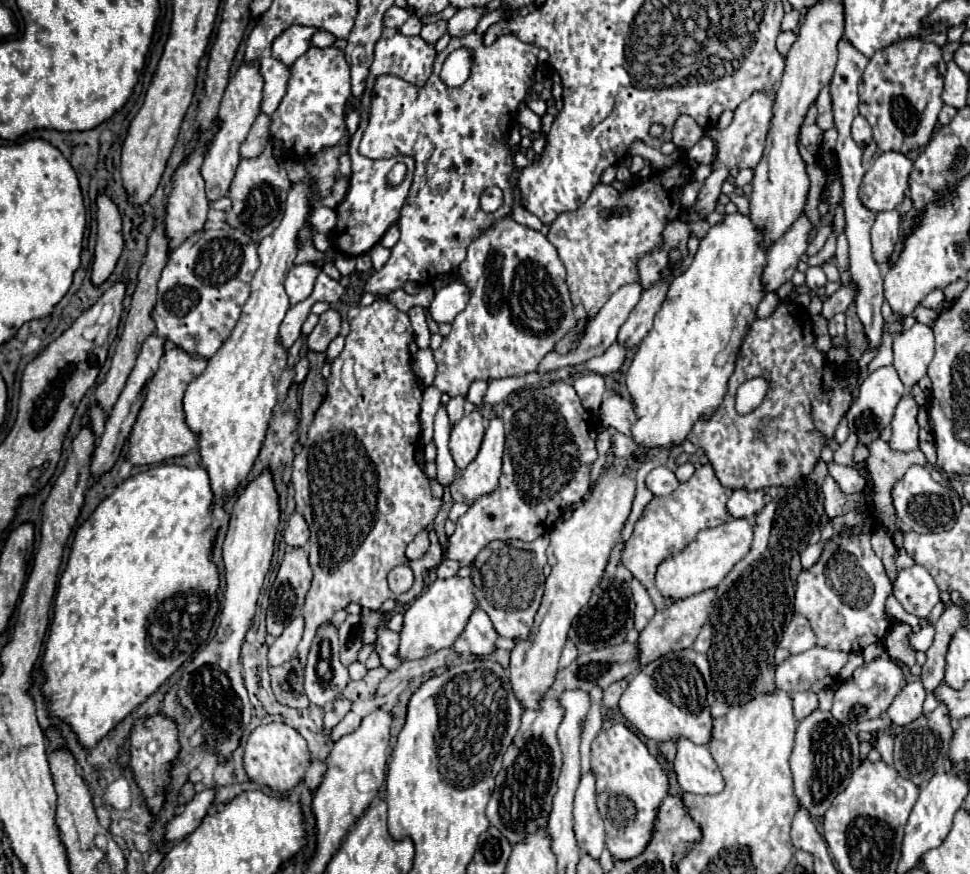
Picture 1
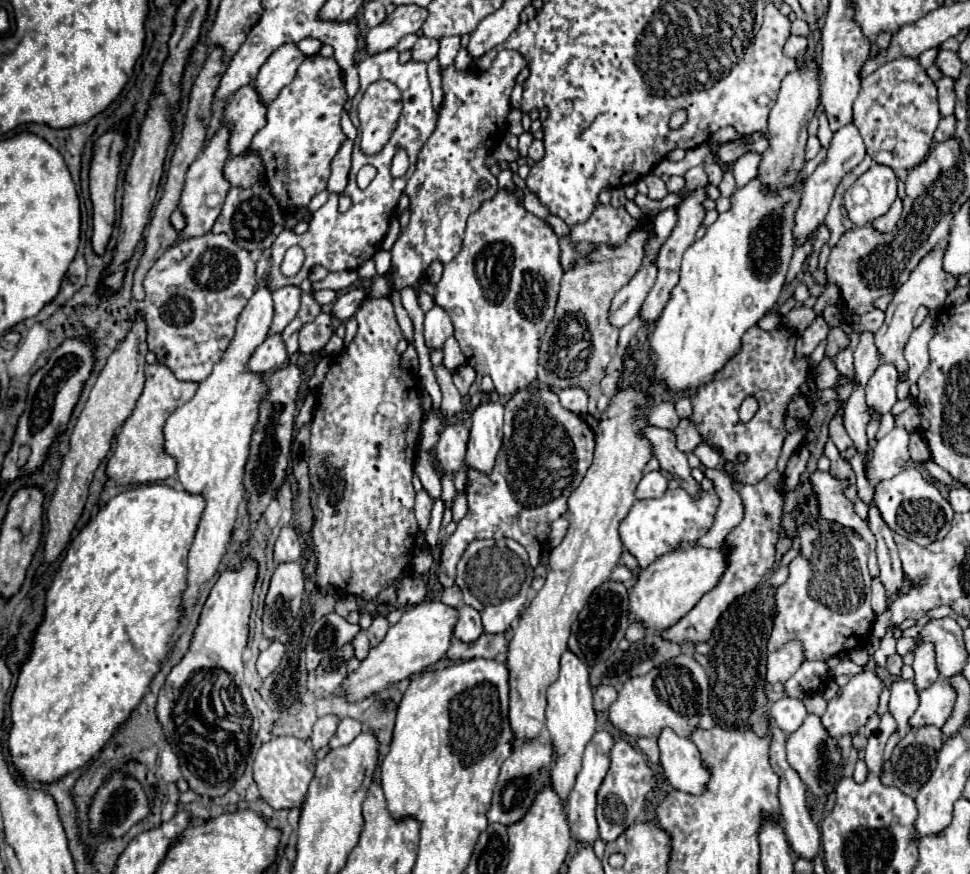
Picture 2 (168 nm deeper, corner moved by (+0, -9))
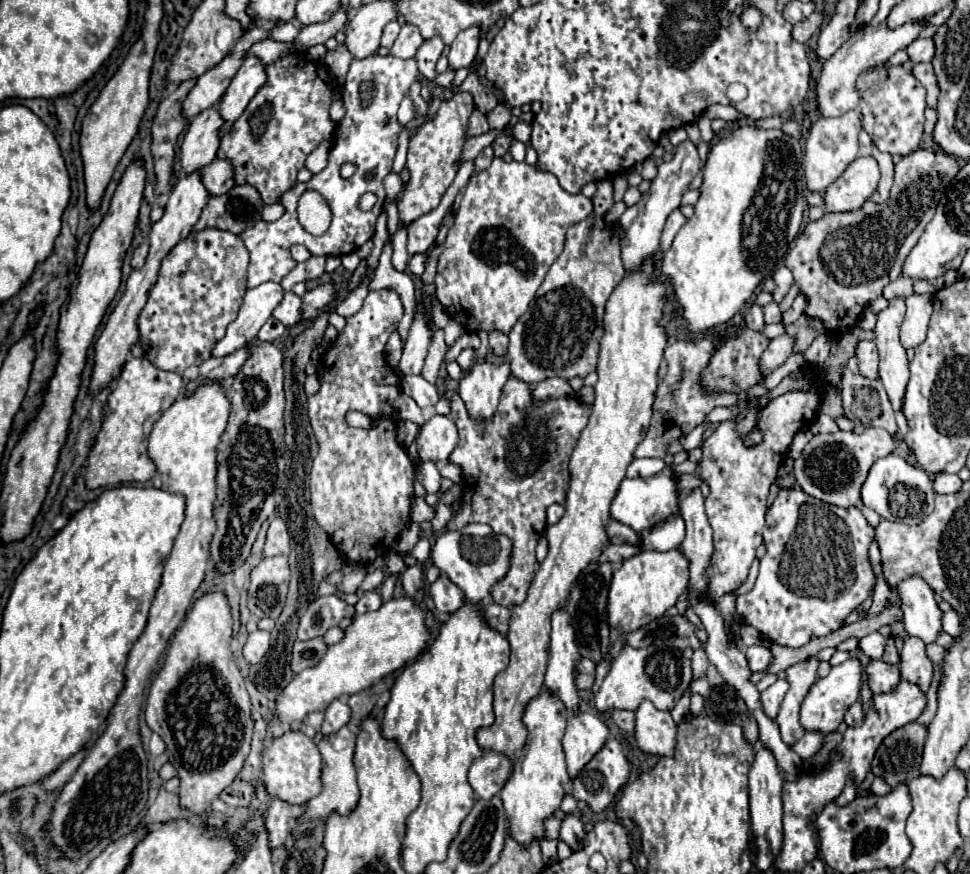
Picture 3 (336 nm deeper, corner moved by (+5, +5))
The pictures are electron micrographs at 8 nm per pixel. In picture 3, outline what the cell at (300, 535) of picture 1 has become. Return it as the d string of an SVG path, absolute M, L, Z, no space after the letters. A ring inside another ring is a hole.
M276 516L270 520L266 544L264 544L264 556L278 556L278 554L288 554L290 550L290 534L286 524Z

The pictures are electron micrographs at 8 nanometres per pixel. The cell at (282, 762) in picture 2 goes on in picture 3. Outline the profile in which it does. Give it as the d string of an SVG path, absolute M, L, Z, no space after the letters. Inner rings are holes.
M298 730L282 734L264 748L262 756L264 756L264 784L272 796L286 800L290 804L304 804L322 792L322 778L320 778L322 758L316 744L306 734Z

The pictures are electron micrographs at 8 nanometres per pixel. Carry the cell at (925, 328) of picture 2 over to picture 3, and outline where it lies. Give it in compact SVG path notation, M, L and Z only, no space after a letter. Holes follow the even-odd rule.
M912 294L906 298L906 314L900 326L900 342L904 348L916 348L926 338L928 320L932 314L932 296Z

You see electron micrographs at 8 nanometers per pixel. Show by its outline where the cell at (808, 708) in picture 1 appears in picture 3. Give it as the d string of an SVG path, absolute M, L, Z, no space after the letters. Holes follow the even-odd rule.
M776 680L772 686L768 686L768 688L760 694L762 710L766 712L766 716L776 718L776 714L778 714L778 710L780 710L780 702L784 700L786 690L788 690L788 682L786 682L786 680Z

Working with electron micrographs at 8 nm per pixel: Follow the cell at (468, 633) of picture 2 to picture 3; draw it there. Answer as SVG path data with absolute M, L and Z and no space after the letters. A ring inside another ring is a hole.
M440 574L438 580L430 584L428 592L440 612L452 614L452 610L458 610L464 604L462 590L454 582L450 582L450 578L446 574Z

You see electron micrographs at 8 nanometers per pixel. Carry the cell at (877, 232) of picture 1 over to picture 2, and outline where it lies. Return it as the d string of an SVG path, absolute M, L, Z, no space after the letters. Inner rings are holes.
M897 198L897 200L893 202L891 210L889 210L885 216L873 220L871 226L873 226L877 232L891 232L891 230L897 226L897 220L901 218L901 210L903 210L903 204L901 204L901 200Z

